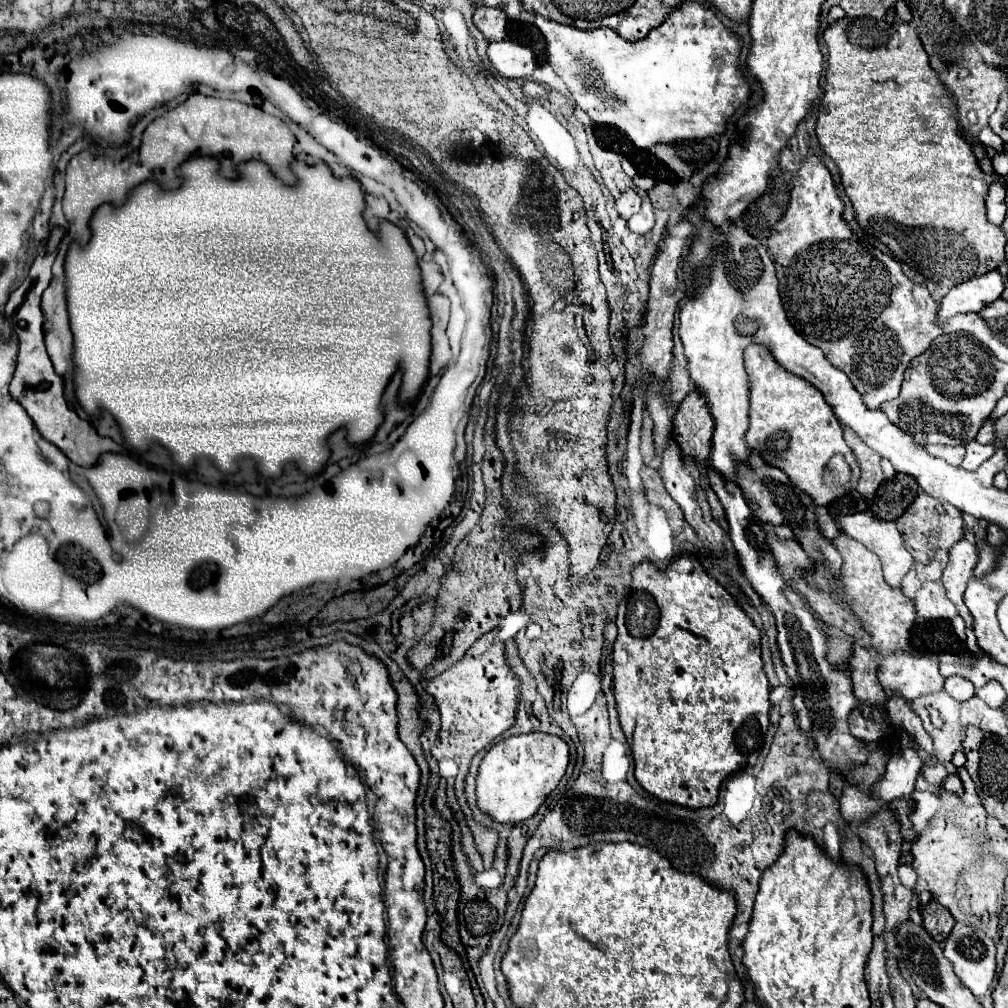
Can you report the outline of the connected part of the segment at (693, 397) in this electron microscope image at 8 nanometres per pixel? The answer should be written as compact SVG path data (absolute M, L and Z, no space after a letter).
M693 390L681 402L673 416L673 436L681 444L685 456L695 458L701 466L707 464L713 436L713 416L709 416L709 406L701 400L701 392Z

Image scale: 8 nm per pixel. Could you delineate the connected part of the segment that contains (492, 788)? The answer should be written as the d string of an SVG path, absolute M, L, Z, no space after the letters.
M543 732L517 734L491 746L477 774L479 808L497 822L517 824L531 818L557 788L569 764L569 746L563 738Z

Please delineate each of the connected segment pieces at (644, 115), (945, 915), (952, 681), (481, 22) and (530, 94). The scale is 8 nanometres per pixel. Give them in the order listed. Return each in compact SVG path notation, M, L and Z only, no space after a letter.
M683 2L659 28L653 28L645 38L635 42L621 38L607 26L577 30L543 16L535 16L535 24L545 36L551 68L565 82L577 106L587 112L595 124L615 126L637 148L649 150L659 144L719 136L725 132L727 120L741 104L747 104L751 96L751 86L739 70L743 42L705 4Z
M933 900L927 906L921 906L921 914L923 914L923 926L925 926L925 930L937 942L945 942L945 938L949 936L949 932L955 926L955 918L951 916L951 912L945 910L939 902Z
M949 676L949 678L945 678L945 692L949 696L953 696L955 700L965 702L975 696L975 686L963 676Z
M479 4L473 20L489 42L497 42L507 36L507 16L505 12L501 12L501 8L489 8L485 4Z
M525 82L523 92L525 92L527 98L543 98L547 94L545 88L541 84L537 84L537 82Z

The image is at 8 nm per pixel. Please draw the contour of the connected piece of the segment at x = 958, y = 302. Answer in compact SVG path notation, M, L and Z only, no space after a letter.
M999 270L987 272L983 276L977 276L973 280L967 280L963 284L957 284L949 290L949 294L939 304L939 318L945 320L959 312L979 312L991 302L995 302L1005 286L1005 278Z

